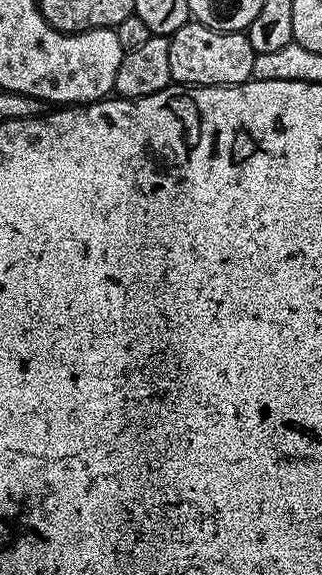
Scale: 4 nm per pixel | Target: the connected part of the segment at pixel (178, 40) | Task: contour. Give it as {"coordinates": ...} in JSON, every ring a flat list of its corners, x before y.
{"coordinates":[[193,19,170,34,168,71,171,82,180,85,242,85,252,78,255,51,245,32,225,33]]}

